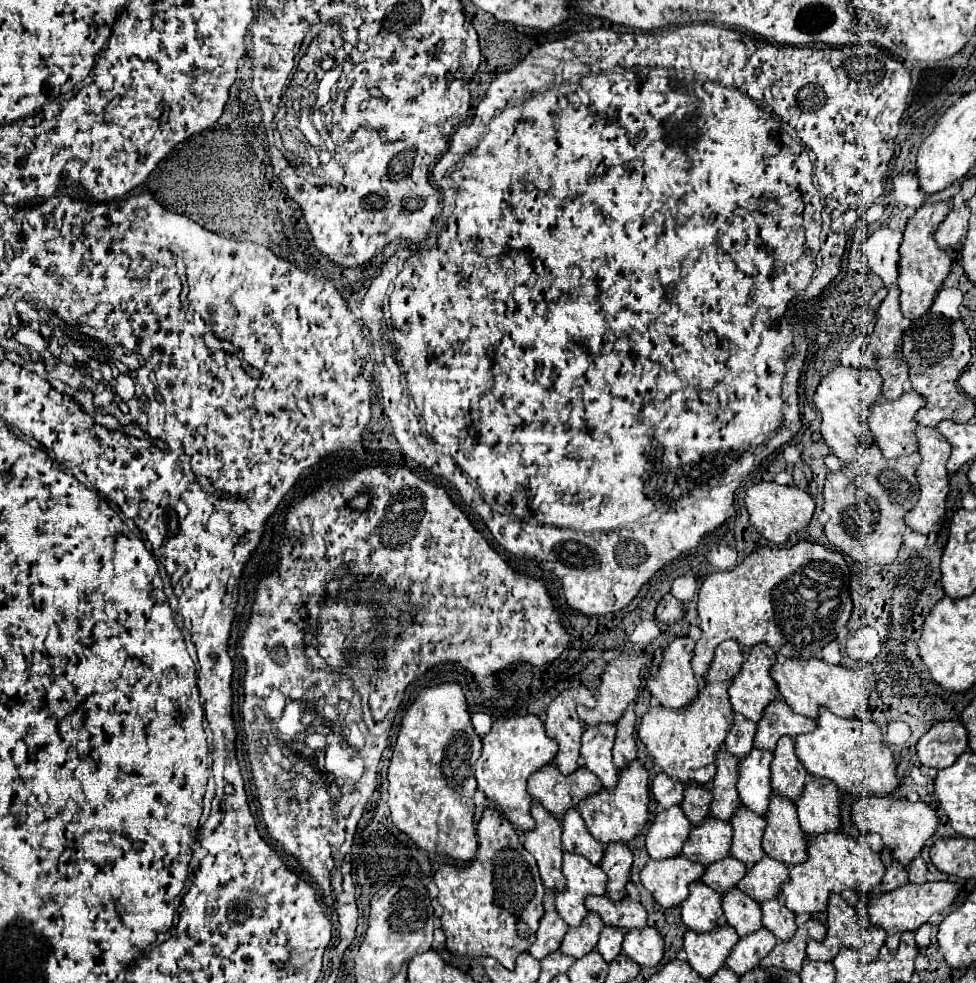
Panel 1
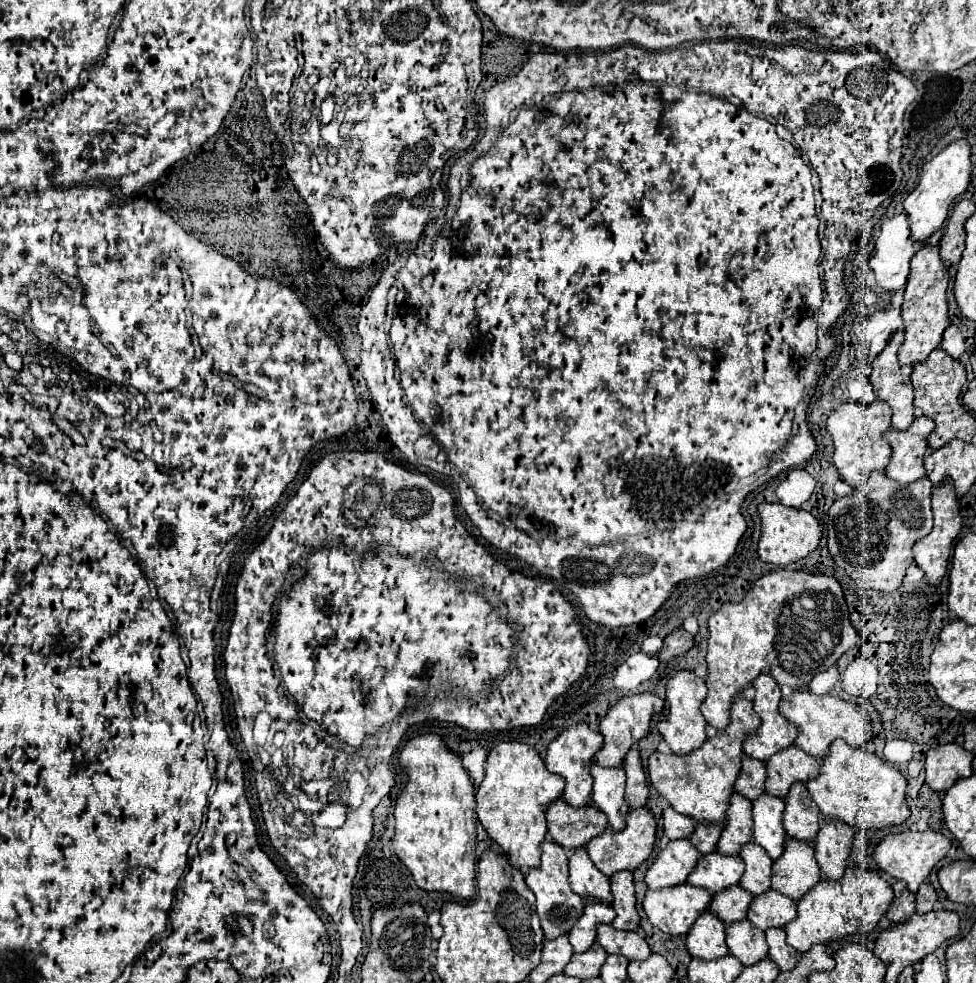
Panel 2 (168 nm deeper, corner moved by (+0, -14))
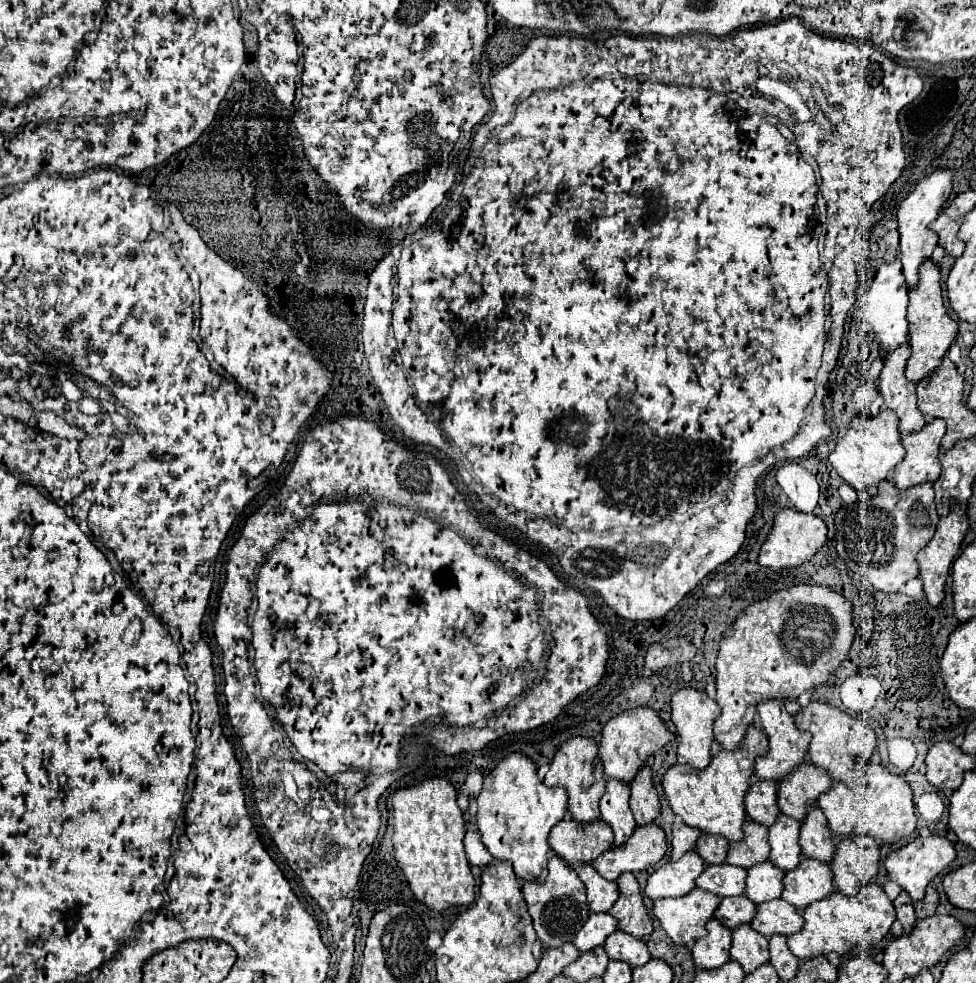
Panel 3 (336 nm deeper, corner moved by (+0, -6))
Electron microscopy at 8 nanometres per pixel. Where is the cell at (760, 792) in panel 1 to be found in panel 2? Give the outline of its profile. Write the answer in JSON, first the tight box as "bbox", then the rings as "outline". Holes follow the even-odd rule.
{"bbox":[753,793,785,859],"outline":[[[761,793],[753,799],[753,841],[759,843],[771,859],[777,859],[783,853],[785,829],[781,821],[785,803],[781,797],[771,793]]]}

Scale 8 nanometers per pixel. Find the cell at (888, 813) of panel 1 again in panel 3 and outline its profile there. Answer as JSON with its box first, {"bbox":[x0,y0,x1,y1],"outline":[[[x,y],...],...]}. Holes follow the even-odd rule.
{"bbox":[885,835,955,901],"outline":[[[931,835],[925,839],[925,843],[921,839],[915,839],[911,843],[907,843],[905,847],[889,853],[885,867],[887,867],[887,877],[893,879],[895,883],[899,883],[901,889],[907,891],[913,901],[919,901],[925,897],[925,889],[933,881],[933,877],[939,875],[945,867],[949,867],[953,863],[953,859],[955,859],[953,843],[945,837]]]}

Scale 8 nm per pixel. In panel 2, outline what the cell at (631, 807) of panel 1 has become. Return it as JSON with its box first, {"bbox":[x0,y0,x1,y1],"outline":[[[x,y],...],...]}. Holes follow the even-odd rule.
{"bbox":[587,807,657,877],"outline":[[[649,807],[629,809],[627,827],[621,829],[621,831],[615,831],[615,829],[607,827],[601,835],[593,837],[587,843],[587,853],[589,853],[591,861],[595,863],[595,867],[607,877],[611,877],[613,873],[623,871],[623,869],[635,871],[651,855],[653,845],[655,845],[655,833],[657,833],[657,823],[655,823],[655,817],[653,817]]]}

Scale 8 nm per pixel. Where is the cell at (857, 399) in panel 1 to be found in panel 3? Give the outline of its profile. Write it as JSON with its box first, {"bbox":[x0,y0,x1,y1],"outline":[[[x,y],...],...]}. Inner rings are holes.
{"bbox":[829,409,905,497],"outline":[[[883,409],[877,417],[853,419],[847,435],[837,443],[835,451],[829,455],[829,463],[851,487],[867,493],[869,497],[875,497],[879,483],[887,479],[889,473],[905,457],[905,449],[901,445],[901,433],[897,425],[899,425],[899,419],[889,409]]]}

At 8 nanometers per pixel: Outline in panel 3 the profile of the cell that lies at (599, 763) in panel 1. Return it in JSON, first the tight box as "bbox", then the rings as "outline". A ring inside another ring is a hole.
{"bbox":[601,779,637,847],"outline":[[[607,779],[607,791],[601,799],[601,819],[613,829],[617,847],[621,847],[629,835],[633,835],[637,825],[629,809],[629,787],[625,787],[625,783]]]}

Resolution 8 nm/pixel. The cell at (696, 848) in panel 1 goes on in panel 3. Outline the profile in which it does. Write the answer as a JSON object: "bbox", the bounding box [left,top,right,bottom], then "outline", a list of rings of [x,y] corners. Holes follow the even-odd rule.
{"bbox":[697,863,747,899],"outline":[[[723,863],[721,867],[705,867],[701,877],[697,879],[697,887],[721,899],[739,897],[745,891],[745,877],[747,877],[745,869]]]}

